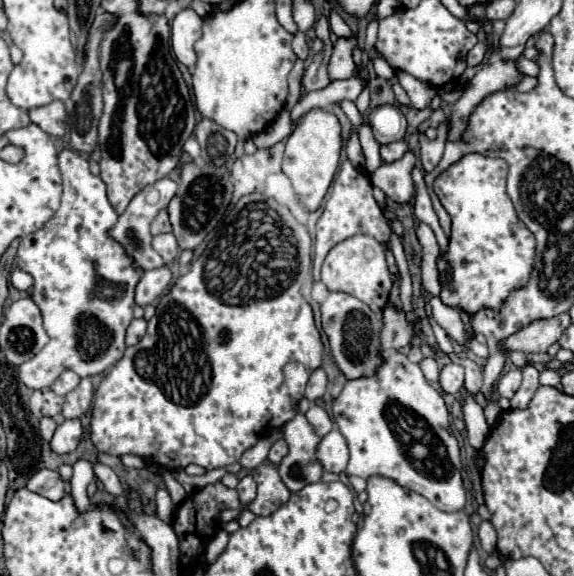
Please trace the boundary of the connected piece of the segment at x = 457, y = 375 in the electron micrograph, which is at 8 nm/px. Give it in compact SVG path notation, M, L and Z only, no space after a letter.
M447 363L441 369L439 383L445 393L459 393L463 389L463 367L457 363Z

